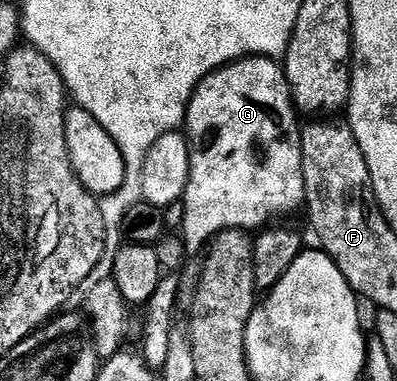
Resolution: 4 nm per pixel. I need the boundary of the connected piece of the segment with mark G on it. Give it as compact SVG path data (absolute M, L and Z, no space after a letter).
M246 57L235 63L227 63L205 76L193 90L193 96L189 99L189 106L185 109L183 131L189 141L189 180L185 186L183 202L183 225L180 234L183 236L186 248L197 246L204 248L220 231L242 230L252 232L252 227L261 229L266 226L276 215L289 215L292 211L300 212L305 202L305 186L303 185L303 173L301 172L301 132L299 130L298 114L295 112L289 84L285 82L285 73L282 64L273 57Z

